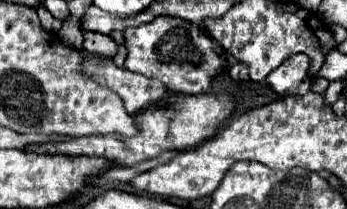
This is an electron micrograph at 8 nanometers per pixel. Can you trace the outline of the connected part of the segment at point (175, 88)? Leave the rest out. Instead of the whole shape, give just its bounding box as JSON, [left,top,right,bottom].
[123,16,227,94]

